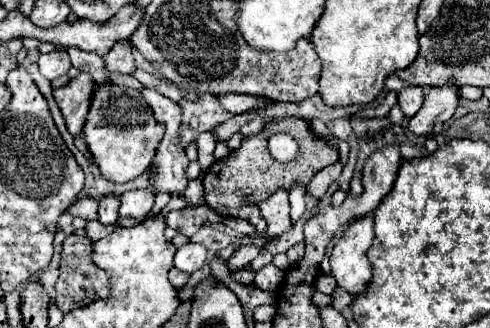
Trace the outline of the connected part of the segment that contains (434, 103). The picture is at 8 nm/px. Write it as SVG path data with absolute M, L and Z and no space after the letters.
M448 83L444 87L428 87L424 105L420 113L416 113L408 121L408 129L420 137L420 135L430 135L432 127L436 121L444 123L448 121L458 107L458 85Z

